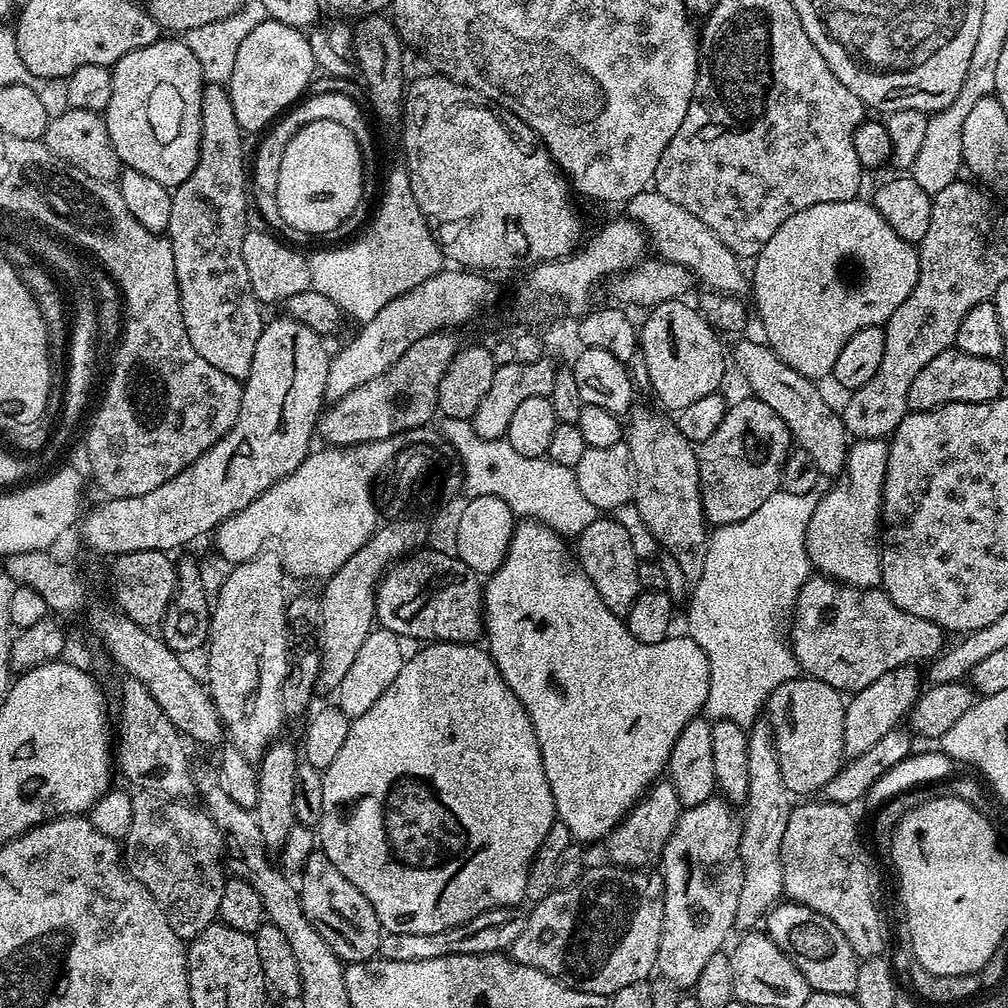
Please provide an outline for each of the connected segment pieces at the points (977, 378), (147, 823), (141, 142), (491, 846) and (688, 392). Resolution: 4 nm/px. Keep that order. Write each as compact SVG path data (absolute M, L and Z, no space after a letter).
M955 346L933 358L914 378L910 386L908 407L913 412L925 412L954 402L977 404L1001 399L1004 392L1004 368L1000 360L974 358Z
M143 790L132 797L134 818L130 834L122 841L124 866L158 902L164 911L170 930L178 938L190 942L206 926L217 919L218 902L226 879L226 864L222 859L224 839L207 811L187 808L187 803L151 796Z
M161 38L150 46L142 46L142 50L130 50L130 54L111 65L111 69L110 106L102 115L110 142L114 142L114 150L118 150L120 155L121 165L147 174L170 190L177 188L186 182L186 178L190 178L190 174L194 174L200 149L202 94L206 81L193 51L187 48L183 39Z
M428 642L421 648L424 648L421 652L416 652L413 656L411 653L405 659L402 670L398 670L398 678L394 678L394 682L383 692L382 698L378 698L378 702L374 702L374 706L370 706L370 710L366 710L366 714L355 717L349 723L346 742L343 743L342 750L338 750L334 762L330 762L330 766L323 769L322 772L322 815L318 825L319 851L323 852L327 860L334 862L334 866L338 866L338 870L342 870L344 877L350 882L354 882L354 886L358 886L358 890L362 890L366 902L370 902L370 906L374 906L374 914L379 918L380 927L385 933L438 934L438 930L446 930L447 928L458 926L462 922L470 922L470 918L474 918L491 908L511 908L519 905L521 903L519 900L523 901L525 899L526 878L532 865L532 859L536 856L538 846L542 846L542 838L546 838L550 826L558 819L556 807L554 806L554 794L550 794L550 782L546 782L546 770L542 766L542 750L538 746L538 738L534 734L534 726L530 722L522 702L518 702L514 690L510 690L510 686L506 686L506 682L500 677L498 666L492 661L490 653L476 644Z
M678 299L656 305L638 328L638 349L646 356L651 395L660 399L661 409L669 408L664 410L672 414L698 402L698 398L706 398L706 394L721 391L724 360L726 364L726 348L724 352L716 329L704 321L693 305L691 308L684 303L688 302Z

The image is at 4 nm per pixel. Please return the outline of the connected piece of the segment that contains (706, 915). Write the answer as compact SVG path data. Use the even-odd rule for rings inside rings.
M713 798L702 802L693 808L684 808L680 813L680 818L670 838L666 842L664 851L661 853L662 875L664 877L664 917L662 918L662 934L658 942L658 954L656 955L655 971L663 979L668 980L681 990L695 989L698 982L698 974L702 974L709 958L714 958L714 954L725 947L728 940L728 931L736 928L736 915L738 914L738 897L742 895L742 878L744 877L744 863L740 857L740 829L742 827L742 816L739 811L729 801L723 798Z

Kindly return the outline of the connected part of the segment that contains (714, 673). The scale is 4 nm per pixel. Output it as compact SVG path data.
M778 491L770 494L750 518L742 522L721 524L711 529L706 550L706 567L702 578L691 589L688 604L687 635L692 637L708 659L710 666L710 690L706 694L702 712L709 721L729 720L738 722L748 730L757 722L756 711L765 707L768 695L782 682L797 679L801 675L800 663L792 653L786 637L790 632L790 617L796 599L810 575L810 561L806 534L810 518L820 502L815 491L808 494L790 494Z

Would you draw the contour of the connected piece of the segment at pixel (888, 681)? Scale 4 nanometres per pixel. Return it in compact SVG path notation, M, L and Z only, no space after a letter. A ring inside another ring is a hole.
M905 666L895 668L878 682L870 682L860 692L855 693L844 706L844 755L853 758L866 753L870 747L877 745L883 735L890 734L898 728L900 719L911 713L913 704L920 698L922 691L922 672L919 667Z

